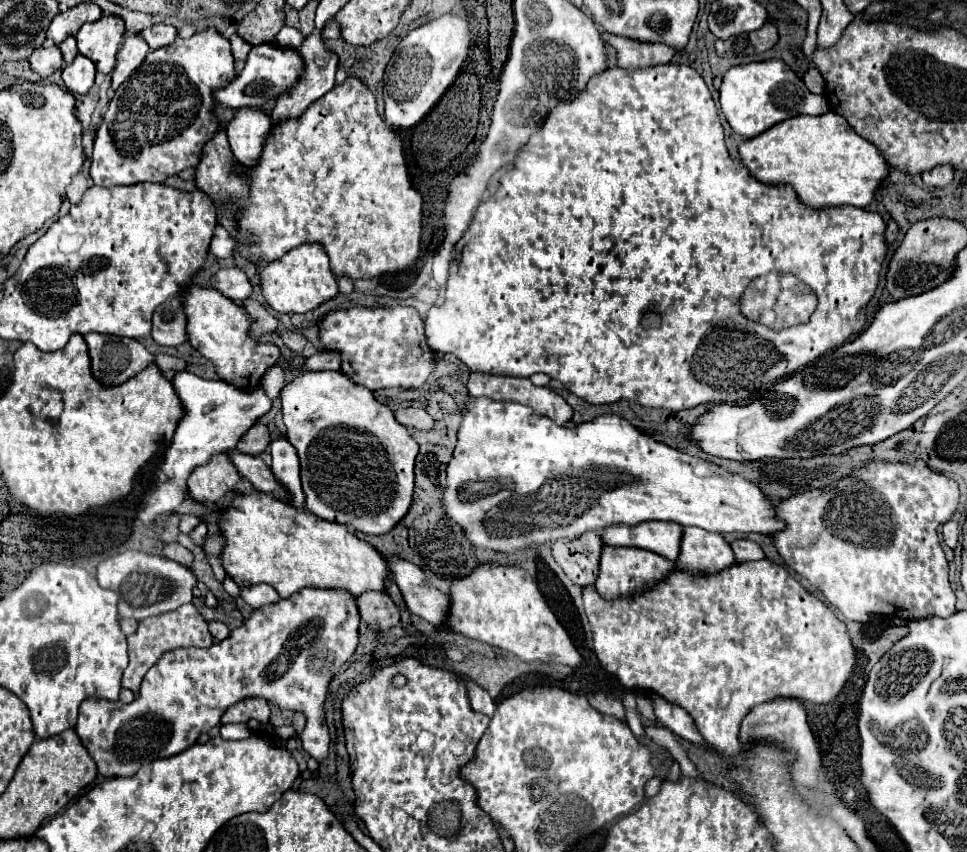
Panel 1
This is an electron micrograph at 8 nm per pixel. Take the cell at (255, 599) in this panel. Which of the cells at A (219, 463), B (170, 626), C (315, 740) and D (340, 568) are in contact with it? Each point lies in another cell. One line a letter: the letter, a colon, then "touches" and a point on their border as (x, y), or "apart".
A: apart
B: apart
C: touches (267, 604)
D: touches (265, 583)

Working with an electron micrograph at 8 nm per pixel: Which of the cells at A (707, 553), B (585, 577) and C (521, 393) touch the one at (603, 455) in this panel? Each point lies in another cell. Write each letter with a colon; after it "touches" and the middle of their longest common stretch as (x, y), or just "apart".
A: touches (703, 529)
B: touches (578, 537)
C: touches (523, 405)

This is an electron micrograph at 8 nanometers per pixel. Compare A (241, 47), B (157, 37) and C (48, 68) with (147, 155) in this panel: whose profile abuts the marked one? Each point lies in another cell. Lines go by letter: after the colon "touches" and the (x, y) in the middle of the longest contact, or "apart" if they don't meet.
A: touches (230, 49)
B: touches (164, 45)
C: apart

